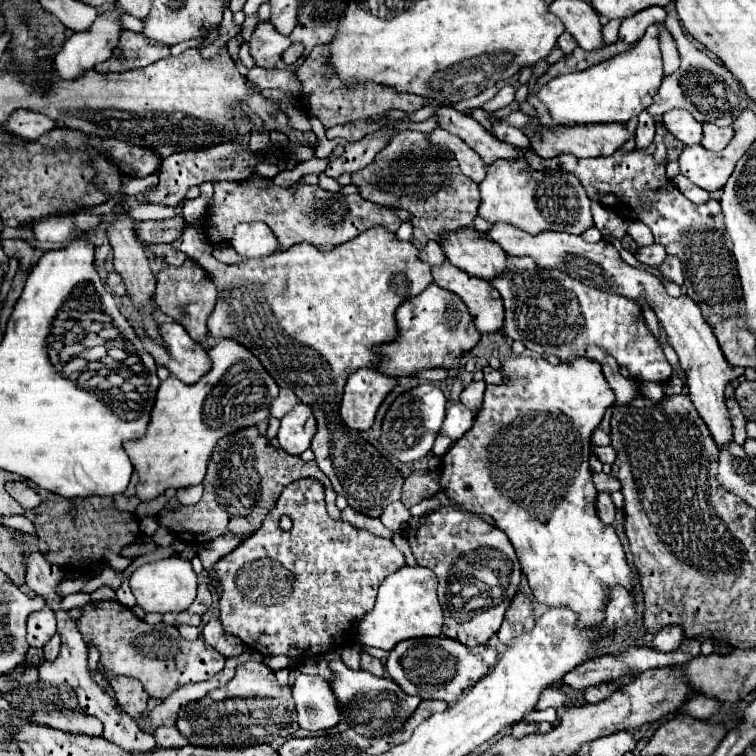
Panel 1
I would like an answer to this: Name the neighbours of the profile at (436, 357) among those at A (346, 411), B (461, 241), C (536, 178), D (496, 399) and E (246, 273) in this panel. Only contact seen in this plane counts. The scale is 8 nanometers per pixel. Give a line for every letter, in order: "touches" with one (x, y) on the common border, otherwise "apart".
A: touches (385, 373)
B: apart
C: apart
D: apart
E: touches (397, 323)

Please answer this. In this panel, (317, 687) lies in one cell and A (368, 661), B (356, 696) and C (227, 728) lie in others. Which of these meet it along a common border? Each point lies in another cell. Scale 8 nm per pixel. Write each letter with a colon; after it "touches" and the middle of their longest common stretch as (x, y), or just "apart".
A: apart
B: touches (335, 699)
C: touches (295, 707)

